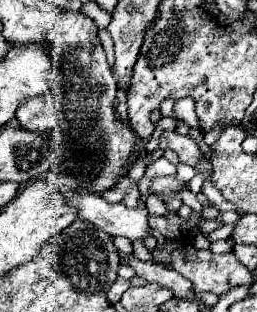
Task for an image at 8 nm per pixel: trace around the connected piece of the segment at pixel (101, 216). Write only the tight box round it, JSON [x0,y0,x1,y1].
[73,192,153,242]

